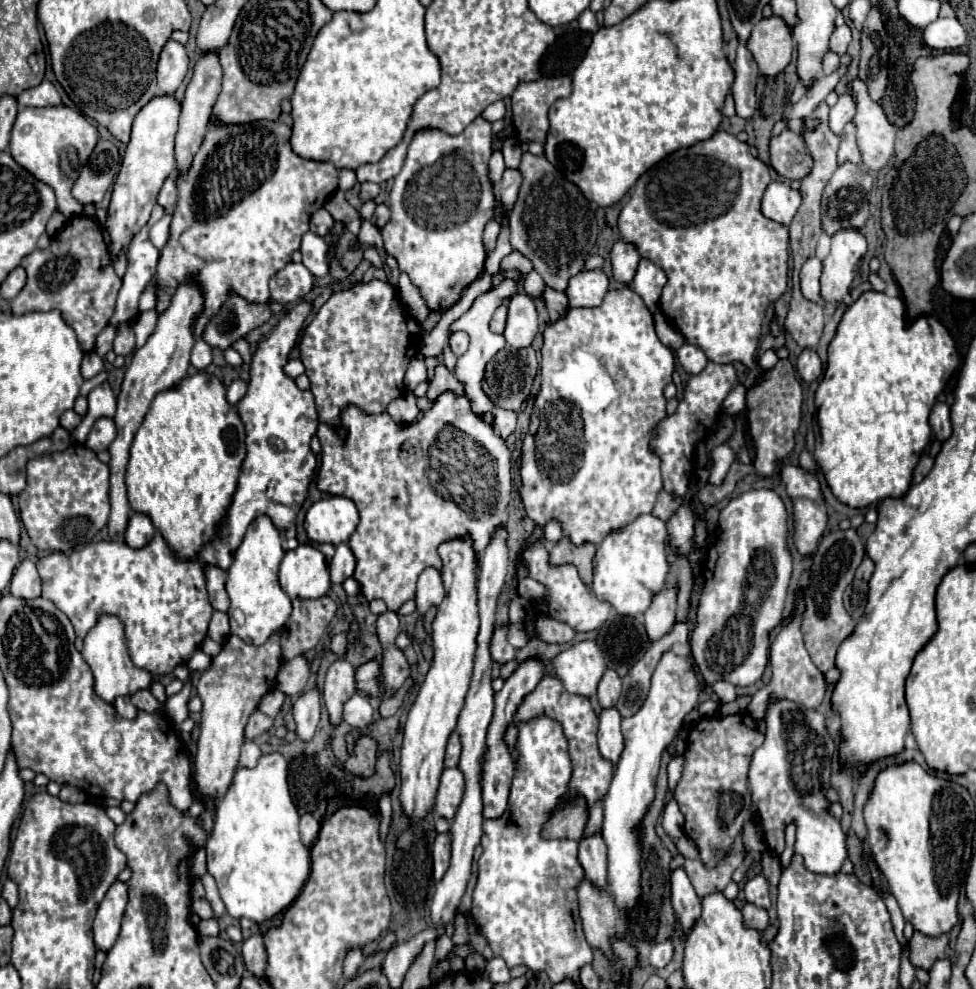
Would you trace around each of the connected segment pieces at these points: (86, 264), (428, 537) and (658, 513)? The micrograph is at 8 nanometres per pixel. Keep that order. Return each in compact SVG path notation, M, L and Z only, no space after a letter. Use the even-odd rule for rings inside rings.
M88 215L72 217L64 231L60 231L50 247L34 249L20 265L28 273L28 281L22 291L12 299L12 313L22 315L28 311L62 311L64 321L76 331L80 347L90 353L96 343L96 335L108 325L116 295L122 287L122 279L114 273L108 245L102 237L102 225Z
M442 393L422 419L410 425L398 425L388 413L362 413L356 405L342 411L342 425L346 425L346 441L338 437L330 425L318 425L318 439L322 445L318 491L342 495L356 503L360 523L352 533L348 545L356 555L354 579L360 583L368 601L382 599L390 611L398 611L402 603L414 599L416 579L426 567L442 567L436 547L442 541L470 533L476 553L482 553L490 543L498 525L508 519L510 501L510 451L504 439L472 413L468 397Z
M660 491L658 493L658 499L656 499L656 505L652 509L652 515L658 517L658 519L662 519L662 521L666 521L678 505L680 505L680 499L674 499L666 491Z

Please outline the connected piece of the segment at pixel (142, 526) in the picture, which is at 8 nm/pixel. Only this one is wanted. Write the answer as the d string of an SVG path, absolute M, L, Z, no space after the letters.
M134 513L130 517L130 521L128 521L128 529L126 529L124 541L132 549L142 549L152 541L154 533L156 533L156 529L154 529L152 521L142 513Z

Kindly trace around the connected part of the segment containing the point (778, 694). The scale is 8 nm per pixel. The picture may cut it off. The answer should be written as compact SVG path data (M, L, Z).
M798 595L796 599L798 603L798 615L796 619L786 625L778 635L776 635L776 641L772 641L770 645L770 667L772 667L772 681L766 689L760 689L748 703L746 711L756 719L760 721L764 717L764 711L766 711L766 705L770 699L790 699L790 701L796 701L800 705L806 705L808 709L816 709L822 699L824 699L824 693L826 693L826 683L824 683L824 675L816 669L816 665L810 661L806 649L804 649L804 641L802 641L802 633L800 633L800 613L804 611L804 599L802 595Z

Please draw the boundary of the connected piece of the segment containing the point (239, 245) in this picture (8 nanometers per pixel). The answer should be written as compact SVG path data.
M254 121L250 125L210 123L190 171L178 181L180 199L172 215L170 239L162 249L156 269L156 311L162 313L170 305L174 289L188 277L200 283L206 297L204 311L194 325L196 335L200 335L208 319L218 313L228 291L234 291L252 303L270 301L270 277L290 261L290 255L300 247L300 239L308 231L312 213L320 209L336 189L338 169L328 161L306 161L298 157L290 147L290 127L282 121Z

